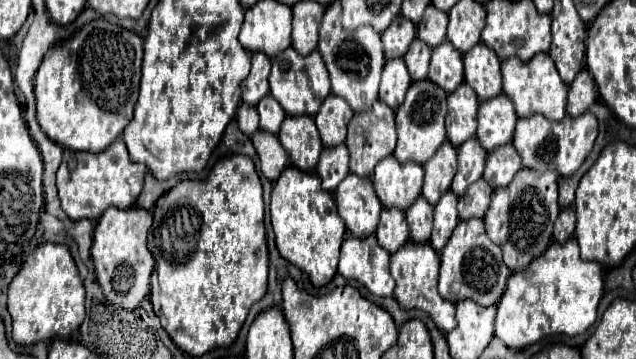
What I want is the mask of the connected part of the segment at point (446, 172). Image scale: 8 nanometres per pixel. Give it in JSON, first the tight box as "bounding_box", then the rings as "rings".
{"bounding_box":[422,140,458,206],"rings":[[[446,140],[446,144],[442,144],[442,148],[438,148],[438,152],[424,164],[426,176],[422,196],[432,206],[436,206],[440,196],[450,190],[450,182],[456,172],[456,154],[458,150]]]}

